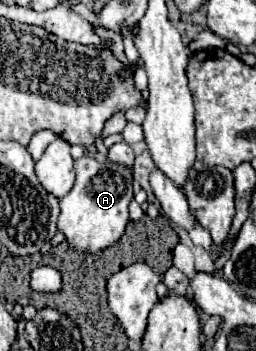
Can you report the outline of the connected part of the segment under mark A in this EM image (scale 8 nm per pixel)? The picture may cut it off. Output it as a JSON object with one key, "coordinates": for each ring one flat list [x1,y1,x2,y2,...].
{"coordinates":[[82,156,74,160,76,184,60,198,58,230,64,232,70,246,82,252,98,252,120,240,128,224,128,204,132,200,132,170,116,162,98,162,96,158]]}

